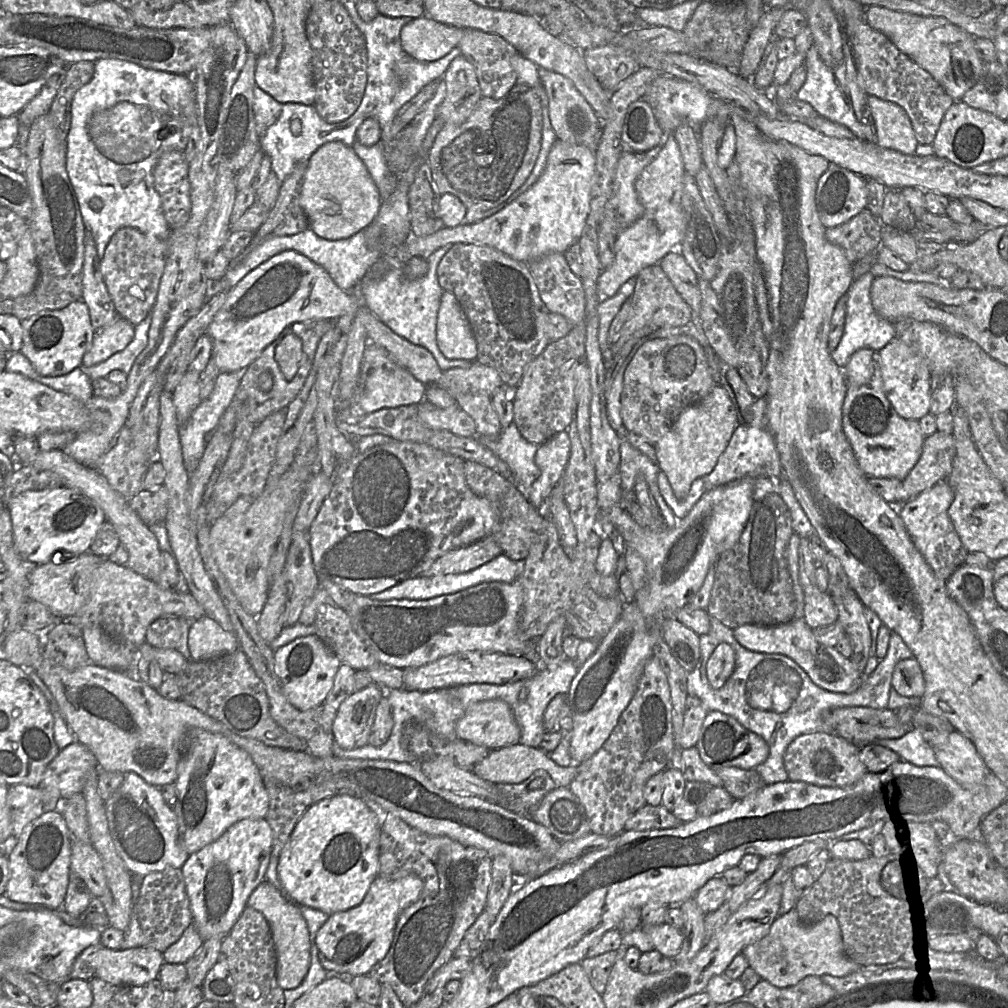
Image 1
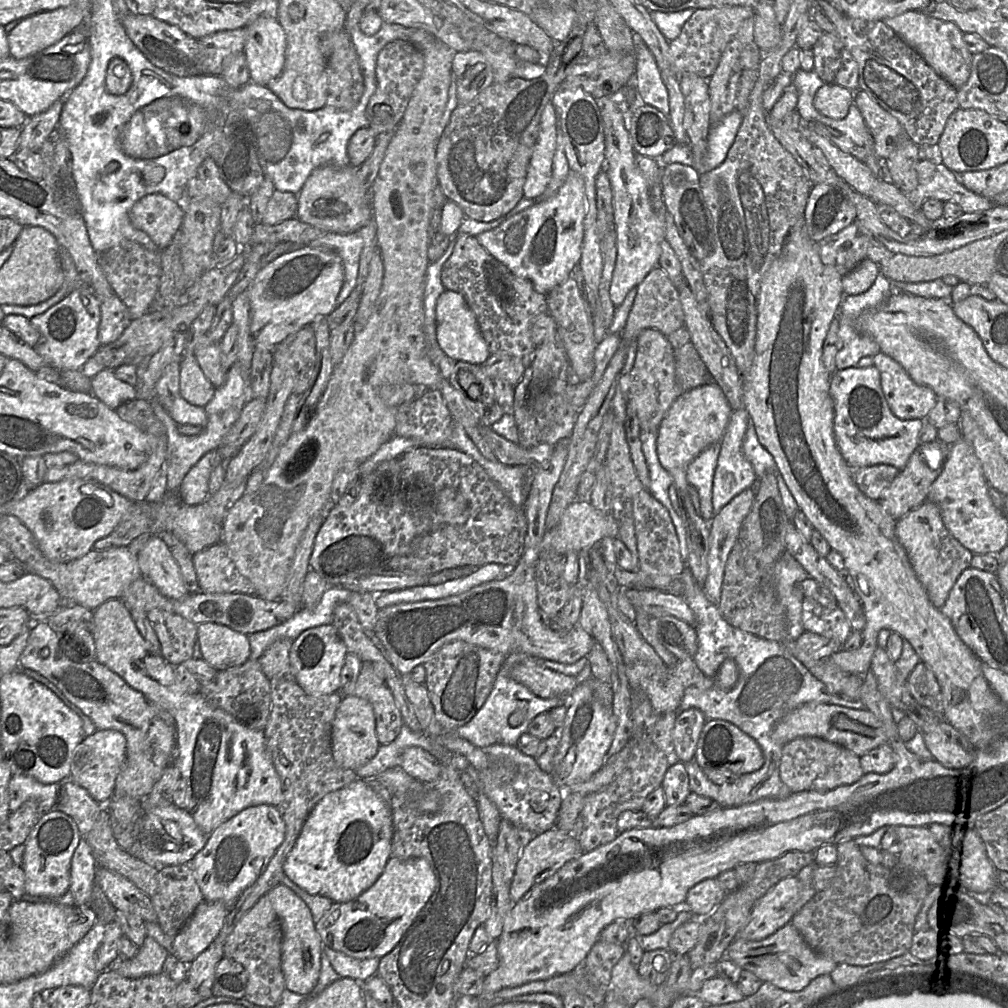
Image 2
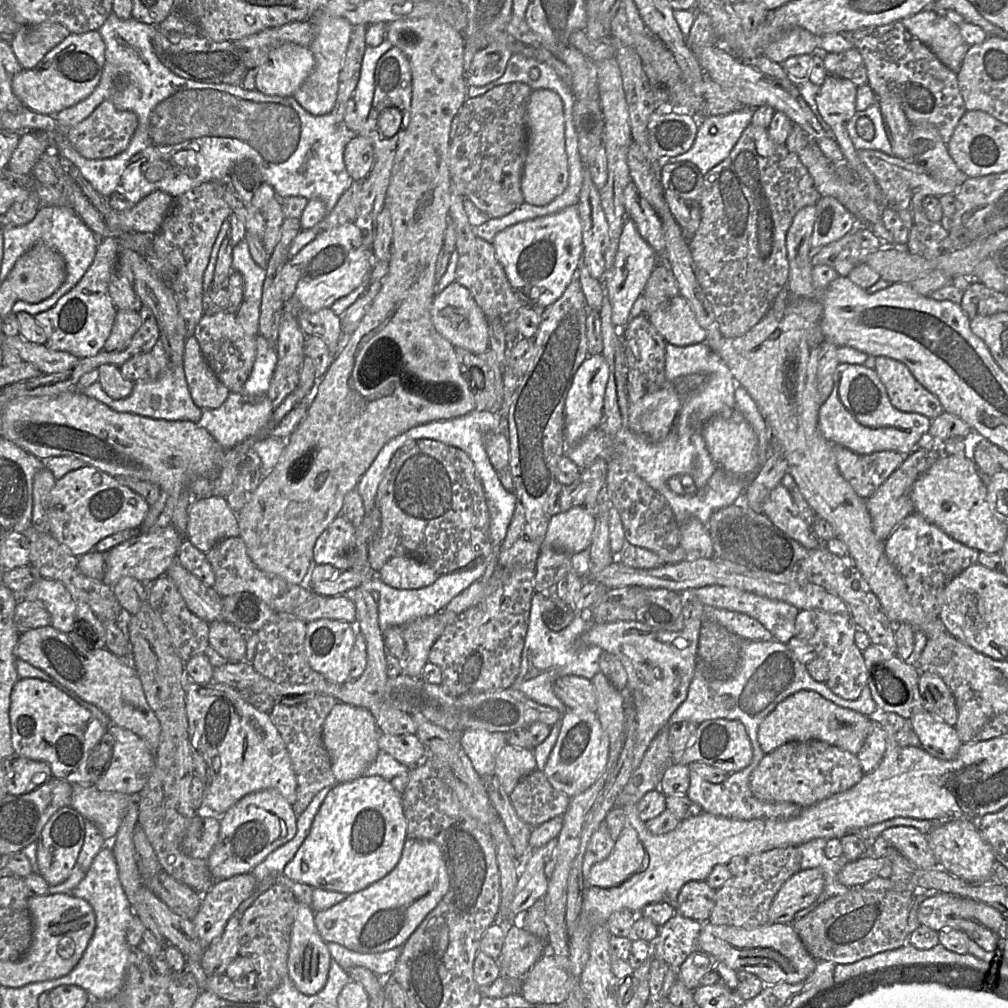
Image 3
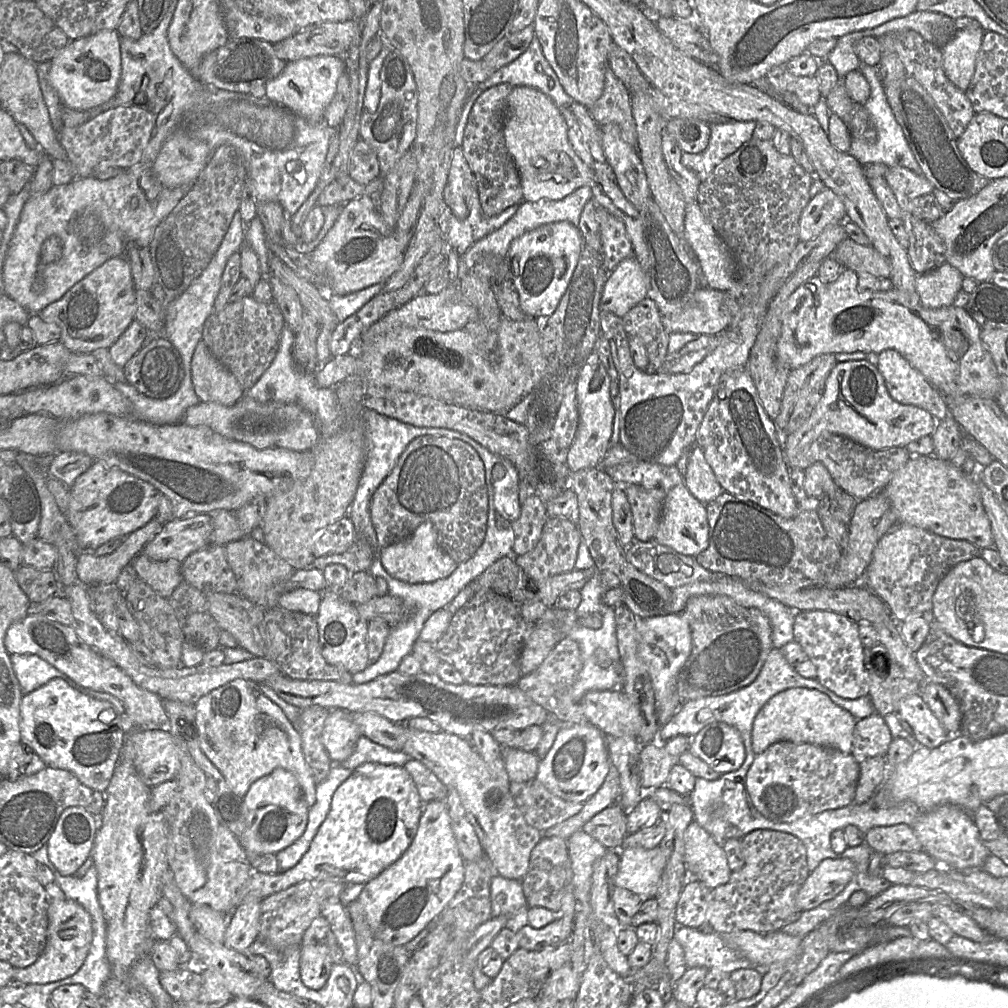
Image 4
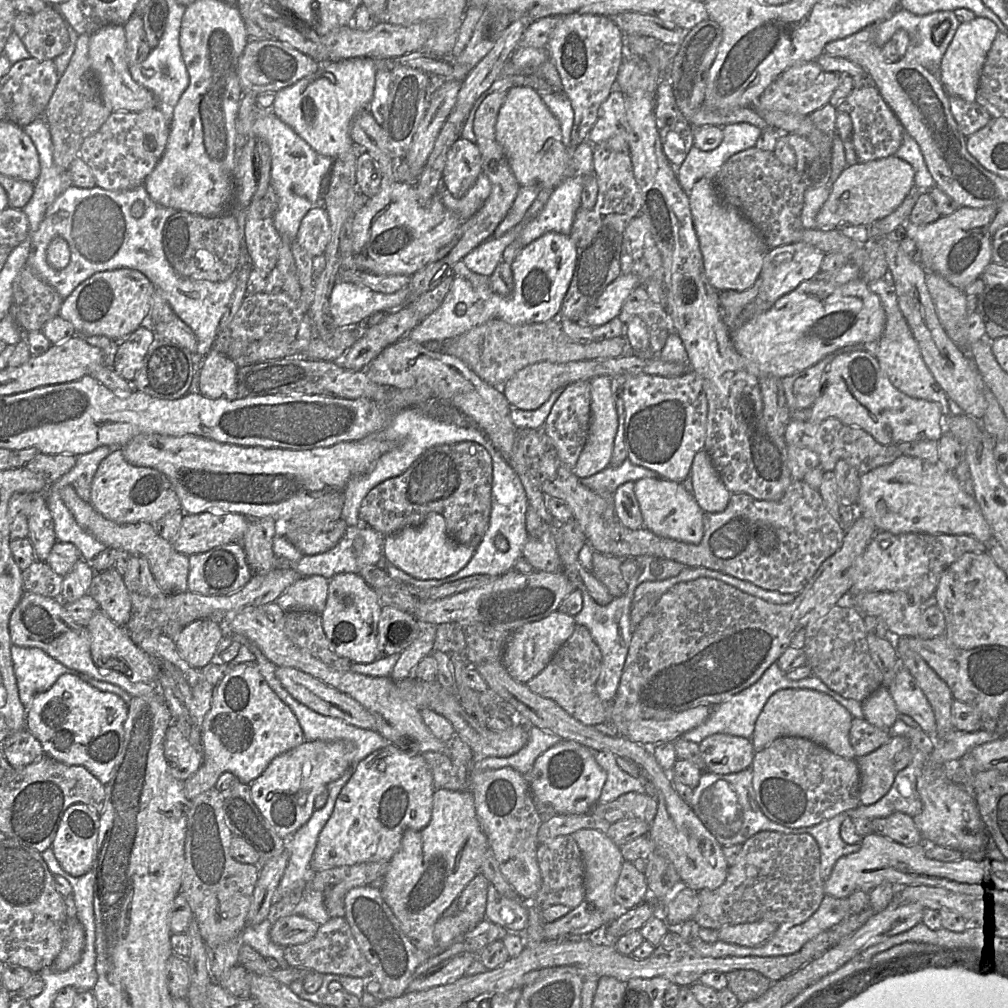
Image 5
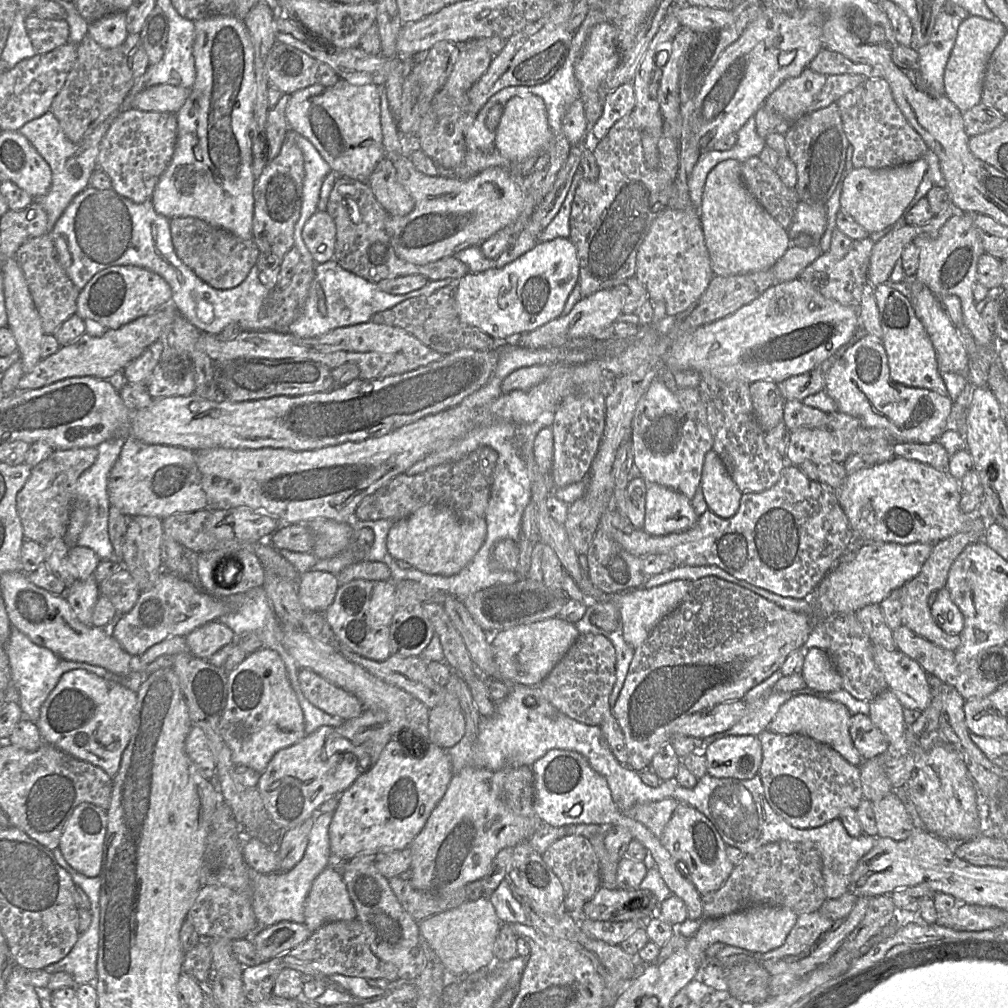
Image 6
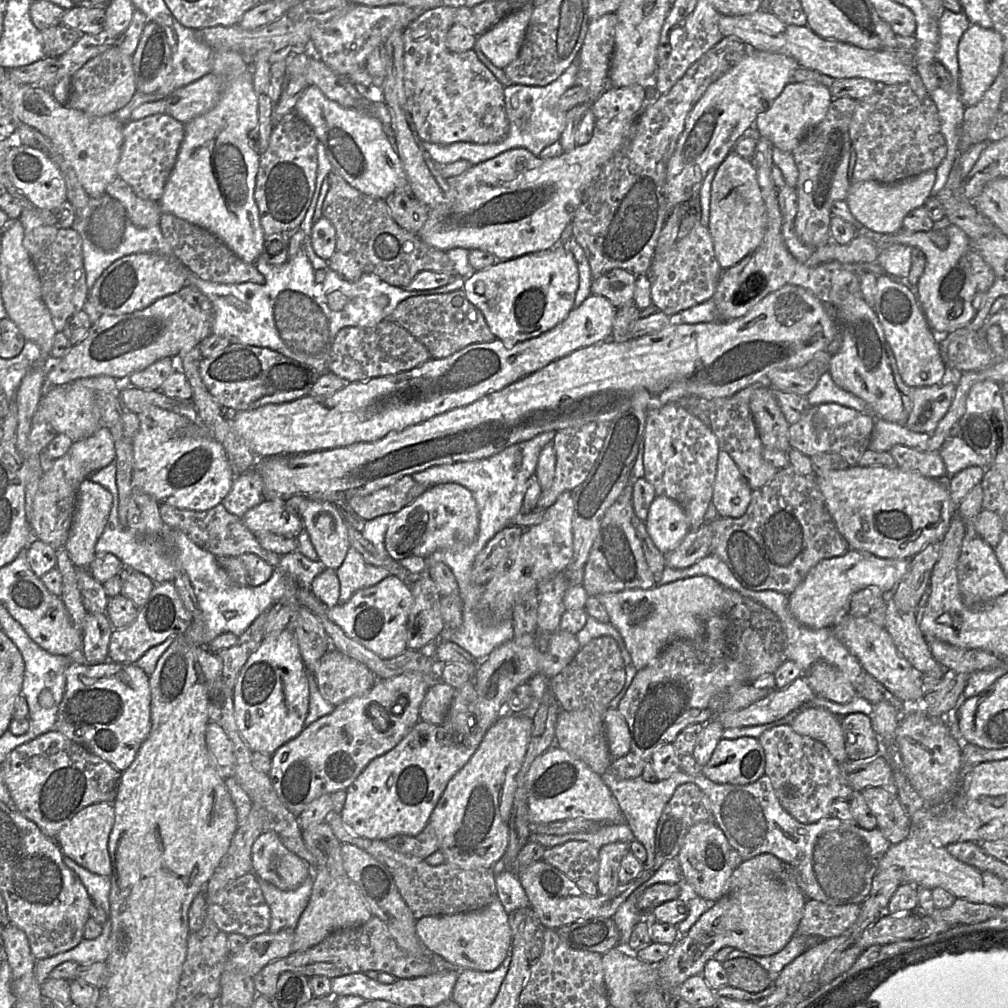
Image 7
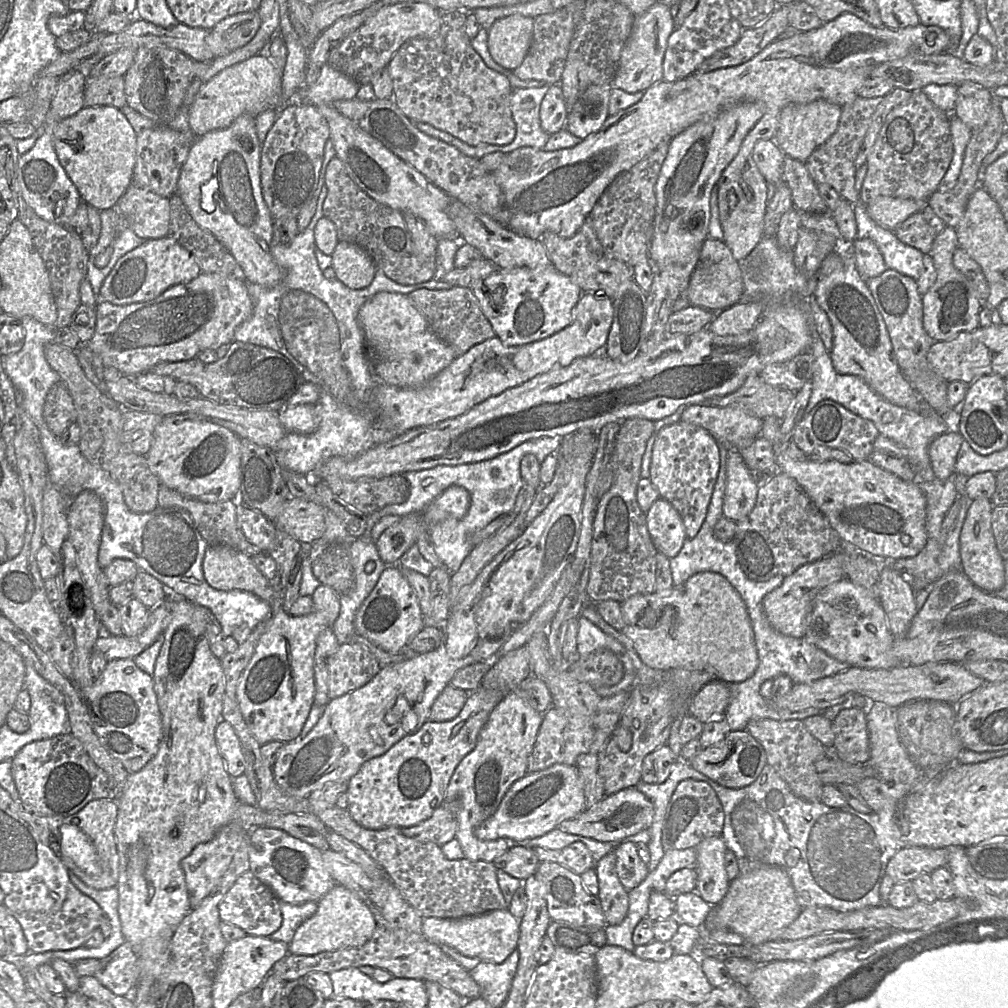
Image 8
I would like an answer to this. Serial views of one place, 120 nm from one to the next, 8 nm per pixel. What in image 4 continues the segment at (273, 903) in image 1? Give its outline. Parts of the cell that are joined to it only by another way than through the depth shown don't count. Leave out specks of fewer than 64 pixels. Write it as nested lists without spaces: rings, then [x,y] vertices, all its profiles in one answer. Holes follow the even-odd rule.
[[[324,944],[301,946],[300,976],[303,984],[312,990],[320,990],[326,984],[333,963]]]

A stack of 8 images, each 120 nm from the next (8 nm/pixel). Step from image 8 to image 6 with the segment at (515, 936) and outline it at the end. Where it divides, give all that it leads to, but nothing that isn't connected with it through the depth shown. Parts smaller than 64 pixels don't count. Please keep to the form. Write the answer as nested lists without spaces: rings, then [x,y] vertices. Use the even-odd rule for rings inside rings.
[[[481,897],[421,920],[419,932],[450,975],[465,976],[493,965],[493,947],[502,925],[490,899]]]

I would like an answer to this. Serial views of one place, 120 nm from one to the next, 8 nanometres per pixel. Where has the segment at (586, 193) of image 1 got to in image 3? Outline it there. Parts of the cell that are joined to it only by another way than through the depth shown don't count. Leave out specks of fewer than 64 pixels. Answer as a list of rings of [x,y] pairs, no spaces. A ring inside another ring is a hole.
[[[577,205],[546,216],[516,223],[497,233],[492,242],[512,287],[533,307],[546,309],[555,303],[581,268],[583,258],[583,225]]]

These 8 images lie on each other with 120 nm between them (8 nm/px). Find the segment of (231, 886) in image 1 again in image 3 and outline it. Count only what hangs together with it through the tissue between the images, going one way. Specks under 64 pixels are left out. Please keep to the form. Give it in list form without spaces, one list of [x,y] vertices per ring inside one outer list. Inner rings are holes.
[[[276,789],[245,795],[220,817],[217,843],[208,856],[209,870],[215,880],[250,873],[270,853],[289,842],[297,832],[298,816]]]

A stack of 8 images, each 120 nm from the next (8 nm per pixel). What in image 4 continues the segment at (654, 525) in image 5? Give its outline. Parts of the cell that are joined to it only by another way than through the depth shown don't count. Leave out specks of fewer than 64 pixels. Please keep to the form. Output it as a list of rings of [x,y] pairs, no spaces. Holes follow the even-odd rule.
[[[677,485],[666,492],[661,519],[653,540],[691,557],[697,556],[708,547],[709,525],[706,506],[692,496],[686,485]]]

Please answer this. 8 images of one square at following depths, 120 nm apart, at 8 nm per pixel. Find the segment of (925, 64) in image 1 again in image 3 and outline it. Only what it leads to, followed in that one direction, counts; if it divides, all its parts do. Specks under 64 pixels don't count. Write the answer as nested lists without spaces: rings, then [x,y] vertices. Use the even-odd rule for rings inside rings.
[[[932,8],[923,9],[901,22],[913,36],[927,45],[944,65],[958,74],[970,46],[966,44],[957,24]]]

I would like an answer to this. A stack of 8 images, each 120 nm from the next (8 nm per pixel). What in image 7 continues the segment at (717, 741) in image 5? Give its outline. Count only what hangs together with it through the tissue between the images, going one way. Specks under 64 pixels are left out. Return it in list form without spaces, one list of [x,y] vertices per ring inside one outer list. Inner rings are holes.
[[[753,737],[721,739],[701,774],[718,784],[747,785],[755,782],[765,769],[764,751]]]

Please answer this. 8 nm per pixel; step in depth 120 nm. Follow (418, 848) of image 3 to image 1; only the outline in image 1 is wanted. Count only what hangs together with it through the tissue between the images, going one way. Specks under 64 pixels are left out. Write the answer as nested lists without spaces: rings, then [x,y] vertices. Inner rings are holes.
[[[415,874],[400,879],[378,875],[371,883],[364,899],[357,906],[331,914],[317,931],[315,944],[335,965],[337,972],[366,975],[387,954],[395,932],[398,916],[406,907],[418,900],[423,881]]]

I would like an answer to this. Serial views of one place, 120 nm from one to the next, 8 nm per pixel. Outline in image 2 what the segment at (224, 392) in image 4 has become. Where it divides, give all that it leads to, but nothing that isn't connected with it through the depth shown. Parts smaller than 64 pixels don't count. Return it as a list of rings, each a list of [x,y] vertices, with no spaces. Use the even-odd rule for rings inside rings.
[[[194,352],[182,356],[179,394],[199,407],[205,407],[215,394],[215,387],[203,373]]]

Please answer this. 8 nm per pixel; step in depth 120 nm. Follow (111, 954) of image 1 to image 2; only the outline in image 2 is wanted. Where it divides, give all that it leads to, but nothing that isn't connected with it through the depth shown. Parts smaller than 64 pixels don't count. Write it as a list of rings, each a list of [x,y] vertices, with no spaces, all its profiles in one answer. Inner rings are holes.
[[[147,936],[133,958],[126,960],[119,958],[109,969],[131,979],[154,975],[162,972],[163,964],[168,955],[167,949],[152,937]]]

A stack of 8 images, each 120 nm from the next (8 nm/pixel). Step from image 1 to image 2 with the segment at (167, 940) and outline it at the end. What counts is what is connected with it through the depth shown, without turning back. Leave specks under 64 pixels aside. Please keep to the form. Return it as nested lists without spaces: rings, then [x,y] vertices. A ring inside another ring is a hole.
[[[189,863],[159,868],[157,891],[151,901],[166,935],[175,938],[203,900]]]

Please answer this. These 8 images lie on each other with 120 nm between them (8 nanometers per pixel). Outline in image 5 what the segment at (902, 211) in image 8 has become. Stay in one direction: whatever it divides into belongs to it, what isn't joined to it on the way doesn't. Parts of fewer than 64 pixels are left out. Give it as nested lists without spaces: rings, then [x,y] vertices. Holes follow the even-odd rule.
[[[895,155],[847,166],[831,185],[828,199],[816,216],[820,230],[837,229],[842,222],[871,226],[893,213],[909,195],[914,185],[914,170]]]

